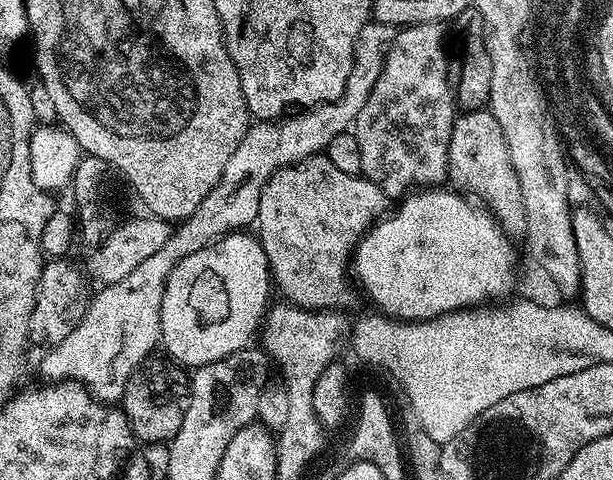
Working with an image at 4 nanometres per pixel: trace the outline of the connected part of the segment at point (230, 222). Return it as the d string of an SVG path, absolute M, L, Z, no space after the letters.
M368 21L356 35L353 46L352 73L349 74L345 91L336 102L322 103L311 111L302 111L297 115L283 118L279 123L271 120L255 122L232 153L231 160L224 167L221 181L213 187L207 198L177 226L172 234L178 237L178 257L190 256L207 247L217 237L231 234L257 220L260 193L264 185L280 168L307 159L310 155L323 152L328 142L337 133L349 130L358 119L361 109L368 101L368 93L375 87L379 73L383 71L386 55L393 43L395 30L385 23Z

